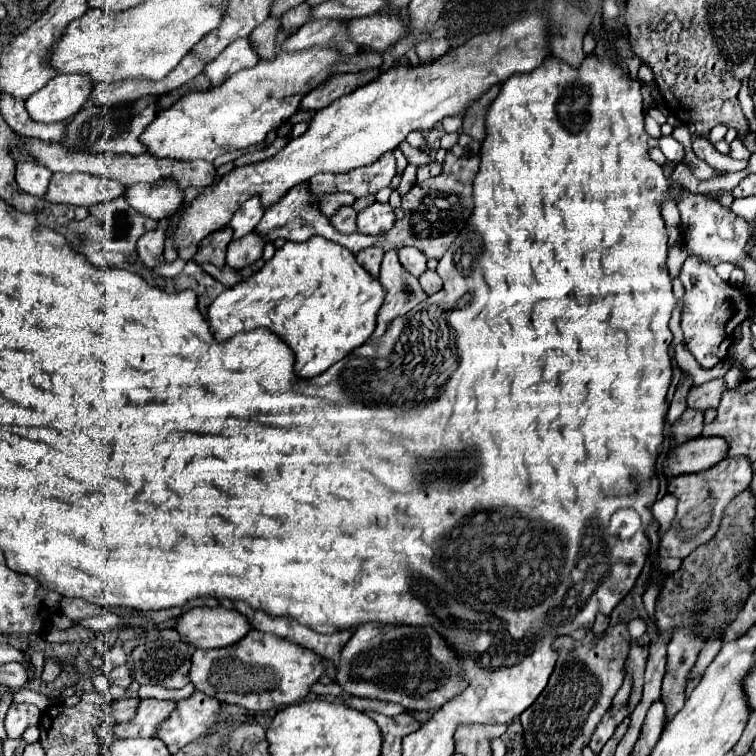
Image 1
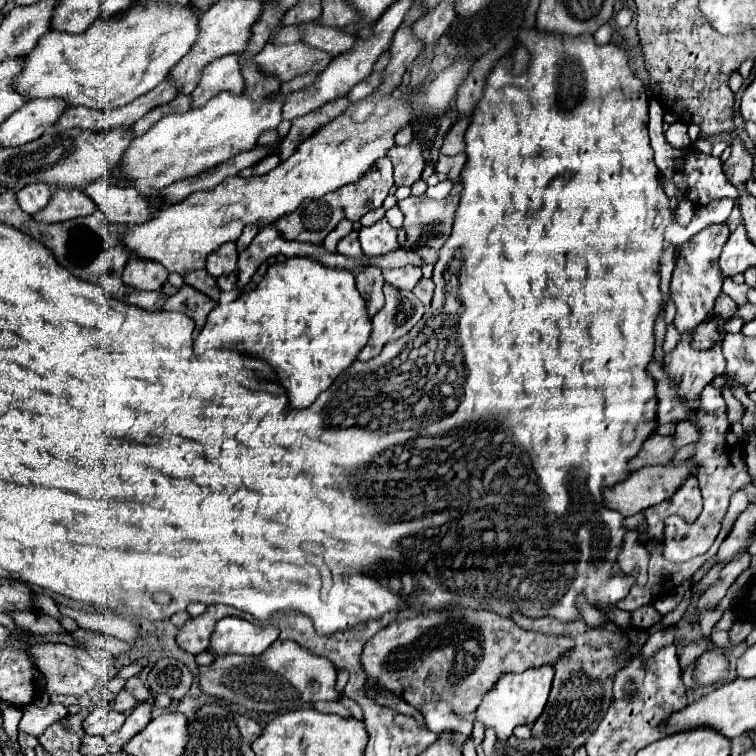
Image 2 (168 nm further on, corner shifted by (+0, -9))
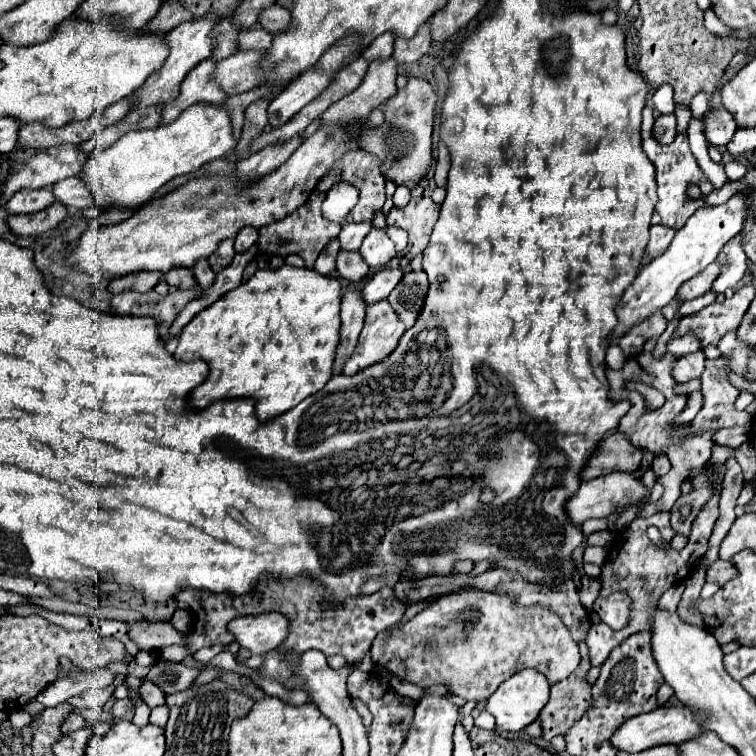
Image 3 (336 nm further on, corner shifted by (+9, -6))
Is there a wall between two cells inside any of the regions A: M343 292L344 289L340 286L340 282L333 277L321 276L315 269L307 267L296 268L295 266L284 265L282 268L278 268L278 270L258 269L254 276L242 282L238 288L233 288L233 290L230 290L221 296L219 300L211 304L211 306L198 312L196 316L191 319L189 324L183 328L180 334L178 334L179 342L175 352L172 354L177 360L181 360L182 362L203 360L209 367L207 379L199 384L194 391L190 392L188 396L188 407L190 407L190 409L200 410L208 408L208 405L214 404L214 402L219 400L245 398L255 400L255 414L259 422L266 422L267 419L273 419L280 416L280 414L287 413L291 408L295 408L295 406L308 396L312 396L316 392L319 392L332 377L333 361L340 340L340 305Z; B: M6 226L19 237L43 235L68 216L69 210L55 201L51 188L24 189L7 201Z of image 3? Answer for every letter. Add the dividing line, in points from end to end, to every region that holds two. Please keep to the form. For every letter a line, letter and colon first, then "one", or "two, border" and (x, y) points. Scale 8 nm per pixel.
A: one
B: two, border (55, 201), (42, 210), (33, 213), (7, 213)

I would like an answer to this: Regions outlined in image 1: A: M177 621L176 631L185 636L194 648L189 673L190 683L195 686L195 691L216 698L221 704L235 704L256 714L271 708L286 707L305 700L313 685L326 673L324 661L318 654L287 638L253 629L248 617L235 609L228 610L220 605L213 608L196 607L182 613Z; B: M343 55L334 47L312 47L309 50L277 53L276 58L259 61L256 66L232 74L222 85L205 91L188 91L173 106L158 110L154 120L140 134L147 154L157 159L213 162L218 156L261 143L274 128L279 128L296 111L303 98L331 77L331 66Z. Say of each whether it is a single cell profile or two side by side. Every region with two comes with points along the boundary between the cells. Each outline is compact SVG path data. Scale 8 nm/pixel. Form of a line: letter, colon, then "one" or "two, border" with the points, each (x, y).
A: two, border (253, 629), (230, 645), (219, 645), (216, 648), (198, 647), (194, 649)
B: one

